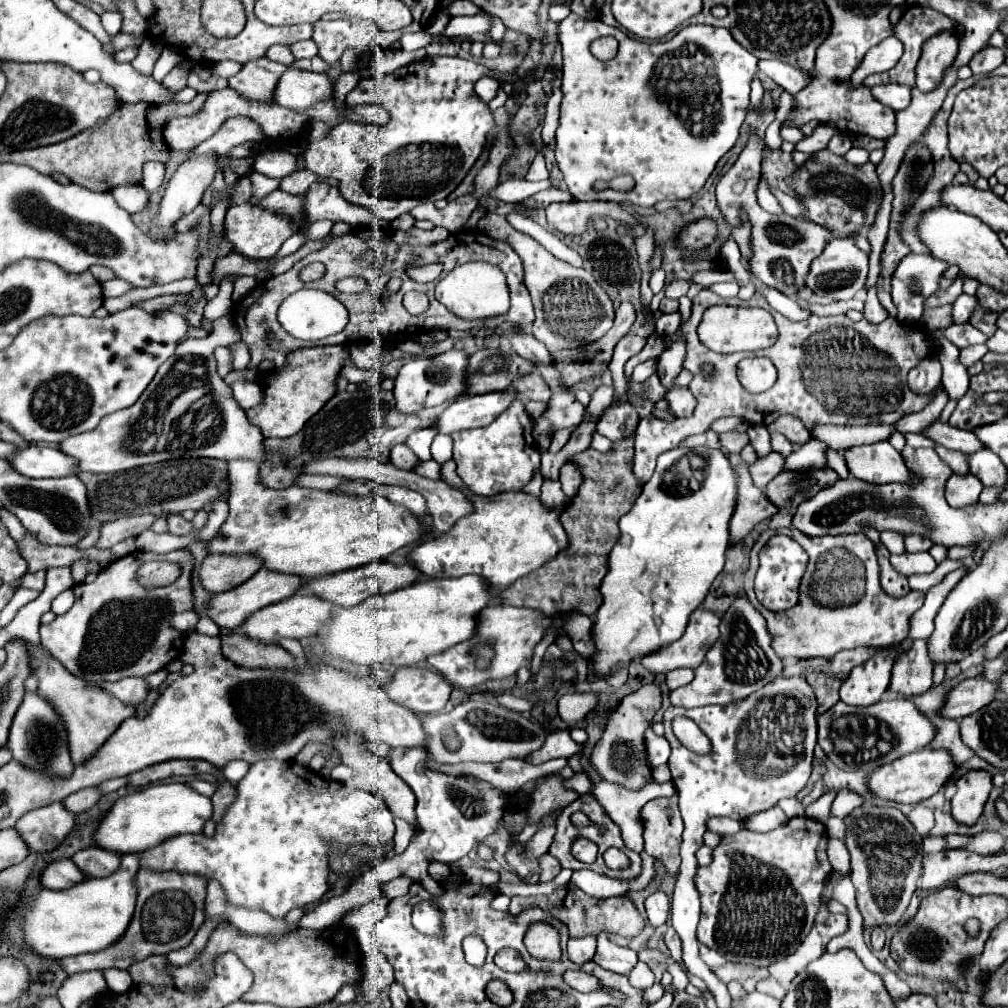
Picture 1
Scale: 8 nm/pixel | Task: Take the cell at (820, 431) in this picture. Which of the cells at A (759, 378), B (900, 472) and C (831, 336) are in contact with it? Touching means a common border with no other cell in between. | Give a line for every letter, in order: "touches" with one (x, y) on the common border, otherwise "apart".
A: apart
B: touches (864, 443)
C: touches (851, 425)

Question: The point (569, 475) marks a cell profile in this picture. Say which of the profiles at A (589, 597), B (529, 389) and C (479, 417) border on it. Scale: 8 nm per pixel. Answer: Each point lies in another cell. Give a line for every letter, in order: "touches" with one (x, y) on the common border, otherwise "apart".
A: touches (582, 474)
B: apart
C: apart

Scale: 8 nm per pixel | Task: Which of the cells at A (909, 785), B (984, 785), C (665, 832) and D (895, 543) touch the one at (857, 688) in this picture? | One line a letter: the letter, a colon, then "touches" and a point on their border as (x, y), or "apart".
A: apart
B: apart
C: apart
D: apart

